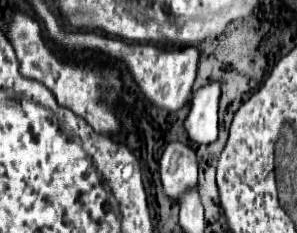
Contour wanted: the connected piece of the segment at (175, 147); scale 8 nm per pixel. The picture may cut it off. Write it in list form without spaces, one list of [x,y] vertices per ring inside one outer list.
[[[180,141],[168,143],[160,159],[160,175],[166,197],[170,201],[180,201],[186,191],[196,187],[198,163],[194,149]]]

